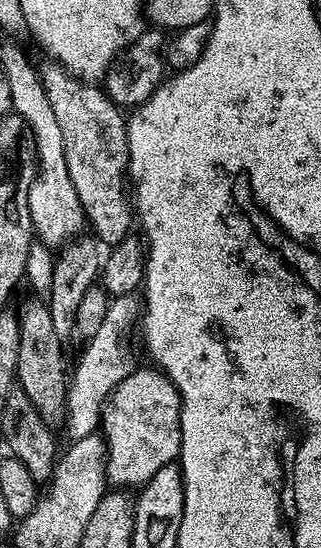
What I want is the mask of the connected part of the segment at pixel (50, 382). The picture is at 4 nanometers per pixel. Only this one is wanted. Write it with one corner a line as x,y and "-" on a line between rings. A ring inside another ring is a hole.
31,295
18,305
20,330
18,331
18,367
16,378
19,386
30,395
30,401
38,407
45,421
63,418
64,404
68,398
69,370
64,370
64,345
56,330
56,321
48,310
48,305
39,296
-
40,300
40,301
39,301

